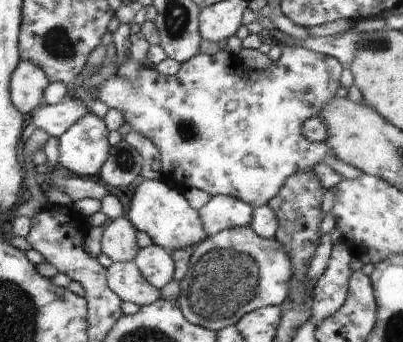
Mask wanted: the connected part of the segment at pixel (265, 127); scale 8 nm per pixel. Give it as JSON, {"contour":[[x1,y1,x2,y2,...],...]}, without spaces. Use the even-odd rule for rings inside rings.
{"contour":[[285,46,279,60,272,61,269,64,269,68,263,71,249,69,242,62,238,61,237,57,227,53,226,50,221,50,213,55,197,52,196,56,181,63,180,70,173,77,161,75,156,70,150,68,147,63,144,63,142,68,139,68,139,76,133,82,131,80,125,80,125,78,119,78,119,76,111,76,101,86,97,86,93,90,93,96,95,96,96,100,100,100,103,104,106,104,109,109,115,109,121,112,124,122,127,122,131,126,131,130,143,134,145,138,149,138,157,146,162,167,162,177,168,183,175,187,184,185,187,189,197,188,207,192,211,197,214,195,233,196,233,198,249,204,251,209,255,209,268,204,277,196,281,188,285,185,285,182,289,179,289,176,293,176,295,172,315,170,317,164,326,164,333,171,350,180,359,178,359,174,363,176,364,173,361,170,338,160,337,156,334,156,333,152,329,151,329,146,326,143,312,142,303,136,303,124,305,124,305,120,321,116,321,110,335,97,336,90,340,87,342,69,343,66,335,58,325,56,325,54,311,52,311,50,305,50,305,48,297,48,297,46],[249,155,257,158,257,166,245,166,244,158]]}

